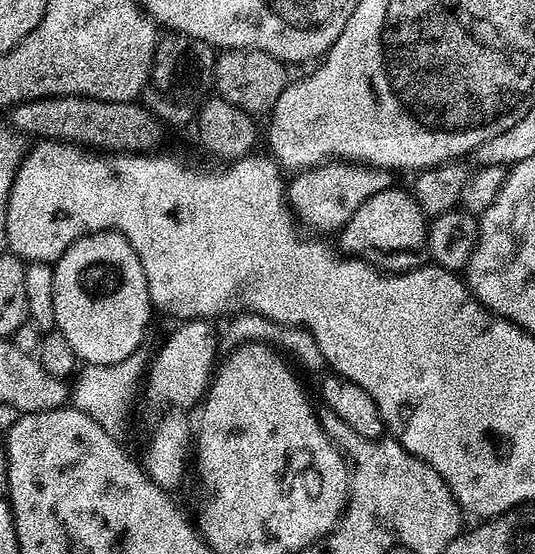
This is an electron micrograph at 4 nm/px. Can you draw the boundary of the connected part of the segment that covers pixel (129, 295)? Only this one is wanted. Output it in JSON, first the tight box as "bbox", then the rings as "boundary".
{"bbox":[54,232,154,364],"boundary":[[[118,232],[87,233],[70,246],[54,262],[54,315],[56,329],[74,347],[77,358],[87,364],[112,364],[126,359],[141,348],[148,320],[154,317],[152,300],[148,298],[146,271],[130,247],[130,243]]]}

